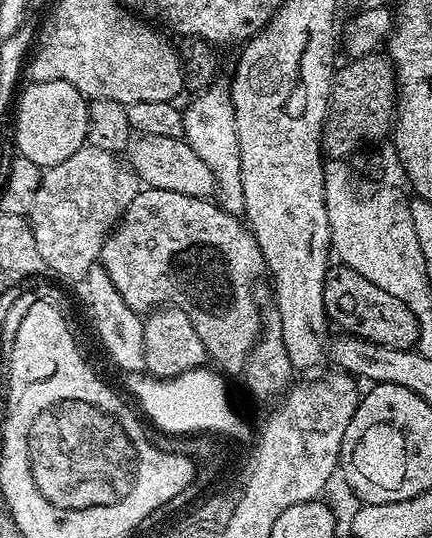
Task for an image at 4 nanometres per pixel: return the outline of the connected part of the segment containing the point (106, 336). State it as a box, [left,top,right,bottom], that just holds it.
[75,263,145,374]

